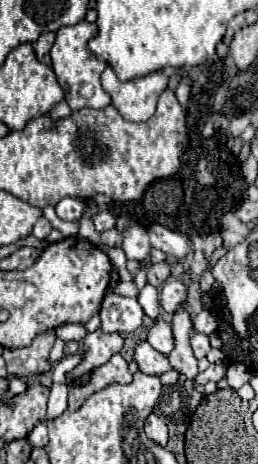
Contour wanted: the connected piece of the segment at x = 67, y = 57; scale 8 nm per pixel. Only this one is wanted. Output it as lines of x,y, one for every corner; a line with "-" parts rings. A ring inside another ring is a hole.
81,21
73,27
63,27
57,31
57,39
55,45
51,47
51,67
57,75
57,83
63,87
65,91
65,101
69,103
69,107
73,111
81,109
81,107
95,107
95,109
103,109
111,103
109,93
101,87
101,73
107,67
107,61
97,59
87,43
97,35
97,25
95,23
87,23

